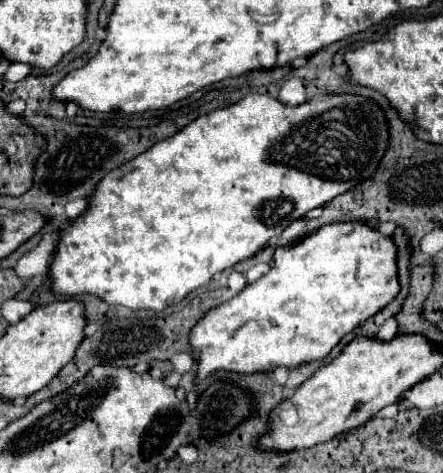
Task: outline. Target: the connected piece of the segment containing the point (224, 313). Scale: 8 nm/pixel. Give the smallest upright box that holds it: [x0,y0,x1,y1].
[189,223,399,383]

